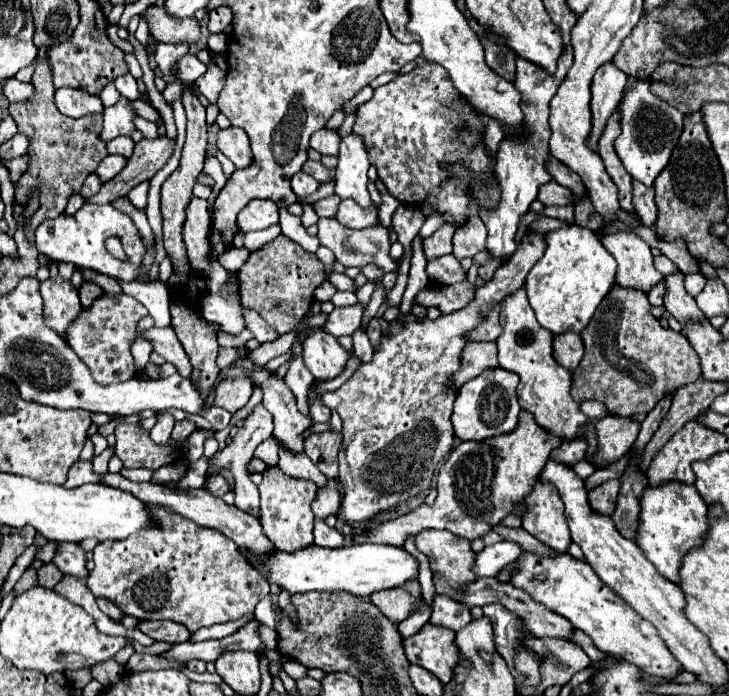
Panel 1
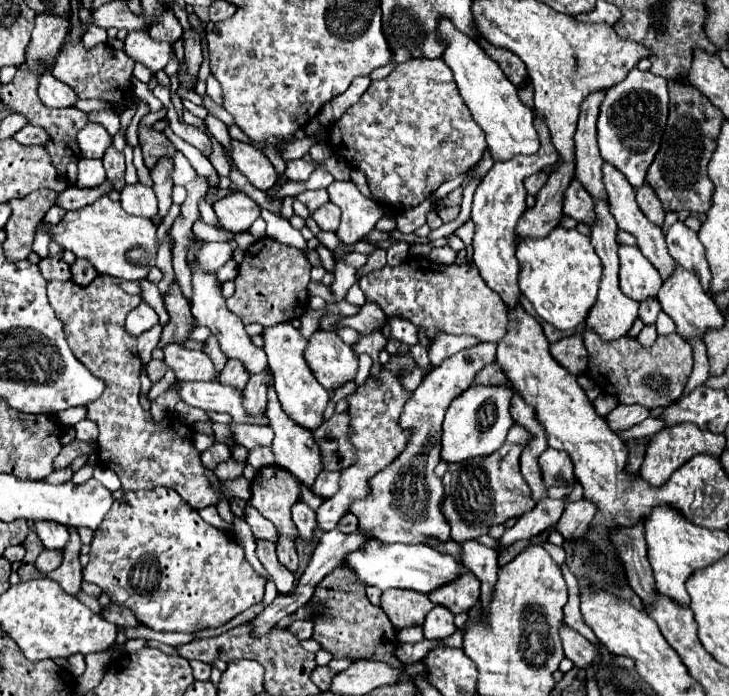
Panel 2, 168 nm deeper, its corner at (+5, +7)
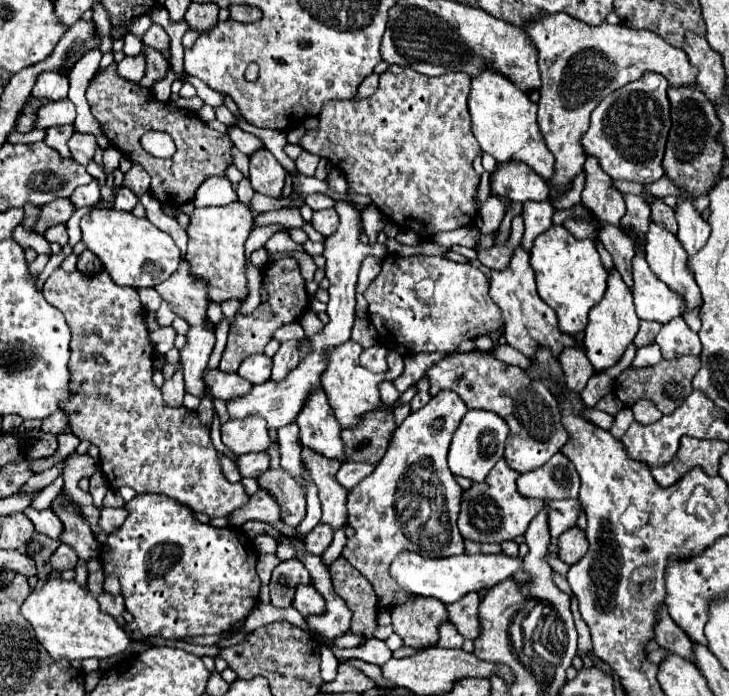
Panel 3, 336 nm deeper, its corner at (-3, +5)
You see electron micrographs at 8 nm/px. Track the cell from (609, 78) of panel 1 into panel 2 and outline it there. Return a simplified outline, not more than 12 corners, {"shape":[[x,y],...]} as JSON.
{"shape":[[591,93],[575,133],[575,179],[593,199],[607,199],[597,147],[603,93]]}

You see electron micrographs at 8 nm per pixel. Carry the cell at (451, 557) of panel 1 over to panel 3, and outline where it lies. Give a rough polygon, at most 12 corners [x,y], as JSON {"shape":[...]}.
{"shape":[[471,593],[445,605],[457,631],[479,635],[479,595]]}

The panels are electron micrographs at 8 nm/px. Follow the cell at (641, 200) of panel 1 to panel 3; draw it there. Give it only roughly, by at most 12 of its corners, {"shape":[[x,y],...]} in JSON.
{"shape":[[659,197],[651,201],[651,219],[677,233],[675,211]]}

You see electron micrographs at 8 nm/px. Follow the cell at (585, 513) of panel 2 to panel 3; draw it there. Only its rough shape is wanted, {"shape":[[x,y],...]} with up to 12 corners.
{"shape":[[571,527],[559,537],[559,559],[575,565],[587,553],[585,531]]}

